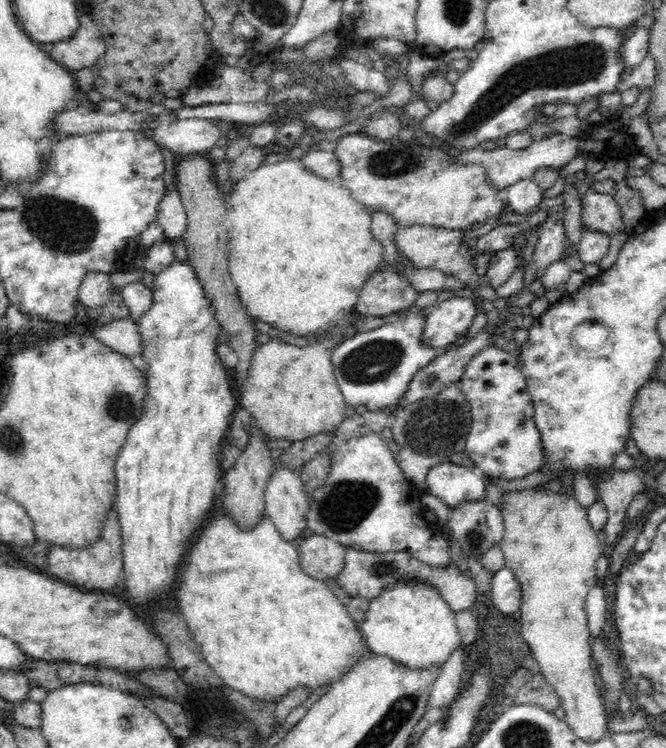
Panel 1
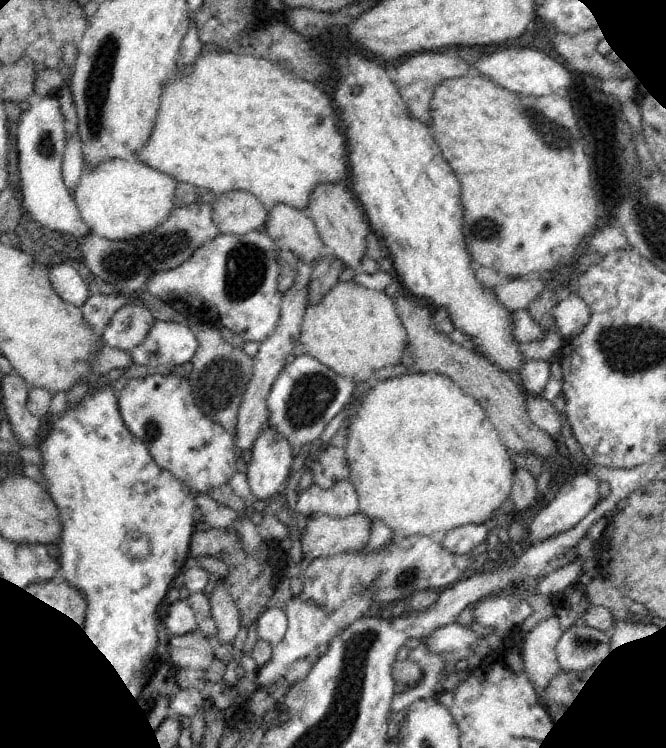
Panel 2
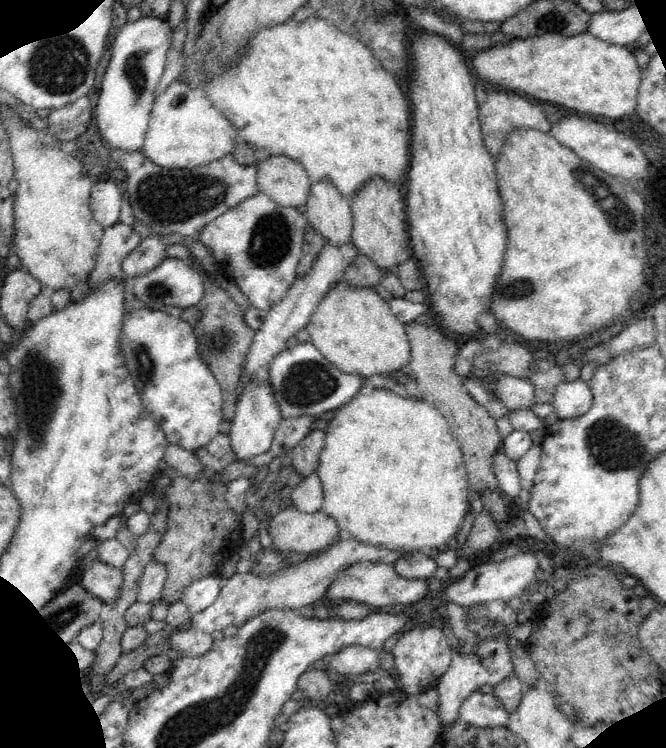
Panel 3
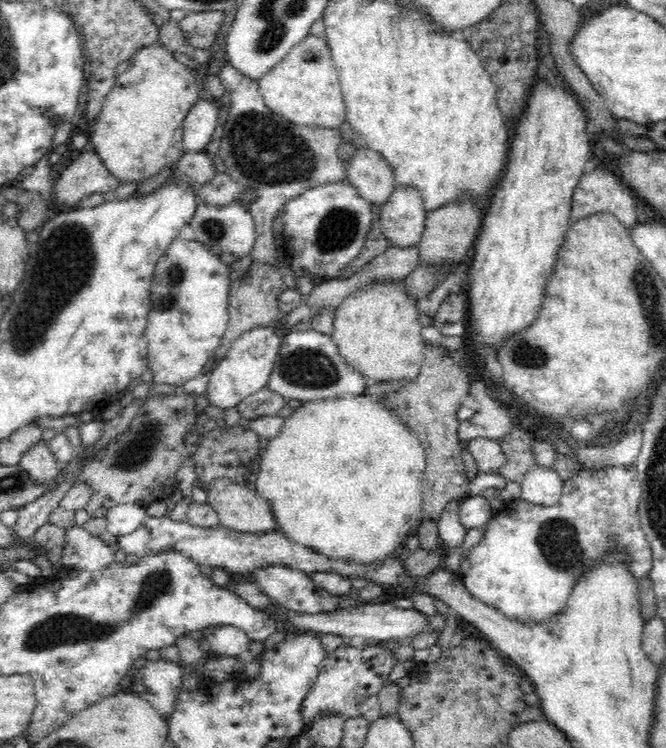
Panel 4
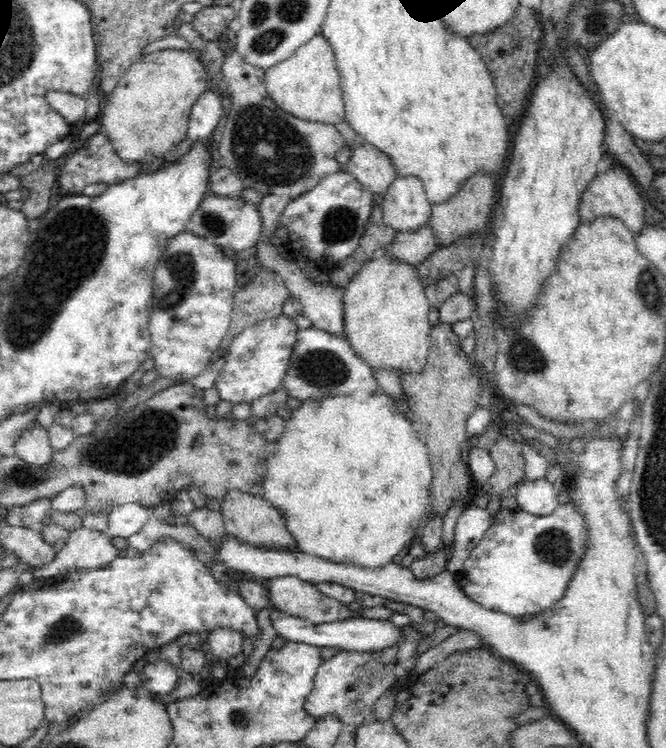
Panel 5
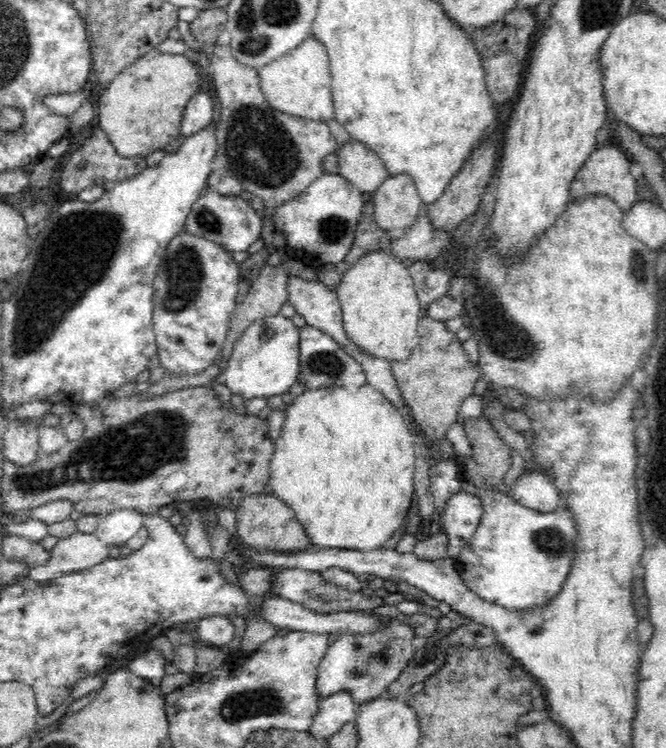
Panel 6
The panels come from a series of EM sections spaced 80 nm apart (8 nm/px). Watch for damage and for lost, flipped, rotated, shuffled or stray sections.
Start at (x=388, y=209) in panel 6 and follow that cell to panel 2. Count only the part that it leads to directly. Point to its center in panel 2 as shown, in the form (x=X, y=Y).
(x=291, y=229)

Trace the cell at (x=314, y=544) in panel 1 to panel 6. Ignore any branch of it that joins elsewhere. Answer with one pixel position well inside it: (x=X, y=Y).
(x=361, y=167)

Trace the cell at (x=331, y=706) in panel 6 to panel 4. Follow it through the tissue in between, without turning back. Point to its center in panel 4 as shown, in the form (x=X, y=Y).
(x=329, y=729)

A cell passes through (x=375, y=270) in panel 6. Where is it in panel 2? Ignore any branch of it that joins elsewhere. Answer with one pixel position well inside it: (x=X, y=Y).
(x=353, y=331)

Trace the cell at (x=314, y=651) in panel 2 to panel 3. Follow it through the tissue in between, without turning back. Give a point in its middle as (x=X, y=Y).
(x=243, y=598)

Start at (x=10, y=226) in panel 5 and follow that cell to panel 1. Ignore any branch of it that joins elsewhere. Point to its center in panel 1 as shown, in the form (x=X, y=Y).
(x=661, y=423)

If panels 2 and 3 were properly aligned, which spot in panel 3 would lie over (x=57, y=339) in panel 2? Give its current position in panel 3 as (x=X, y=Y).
(x=76, y=253)

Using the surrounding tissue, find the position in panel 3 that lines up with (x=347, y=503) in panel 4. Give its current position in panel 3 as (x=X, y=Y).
(x=402, y=484)

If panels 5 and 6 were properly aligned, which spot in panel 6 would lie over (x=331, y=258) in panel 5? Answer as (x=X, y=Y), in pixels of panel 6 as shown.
(x=325, y=262)

